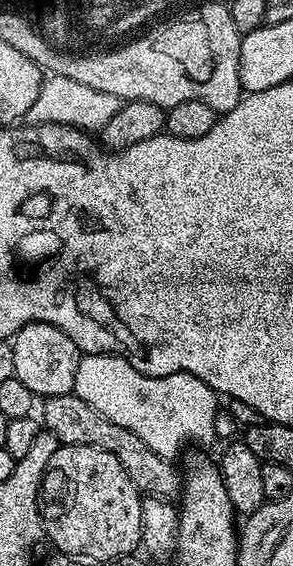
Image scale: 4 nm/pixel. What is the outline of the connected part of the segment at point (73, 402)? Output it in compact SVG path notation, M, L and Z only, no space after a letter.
M64 394L63 396L51 396L44 399L39 418L43 423L44 429L48 433L56 436L58 443L63 446L98 446L103 448L103 452L111 452L123 464L123 468L131 476L131 484L142 495L151 498L163 498L173 500L182 493L183 478L172 461L161 458L135 432L127 432L127 428L119 428L119 424L114 424L112 420L107 420L103 412L95 412L91 404L87 404L83 399L75 394Z

